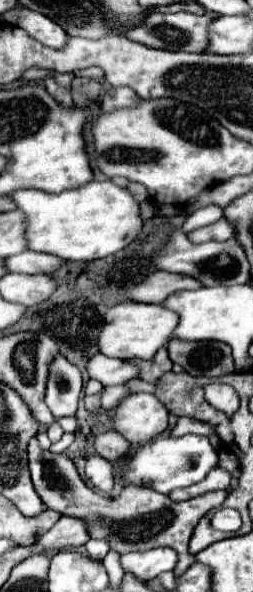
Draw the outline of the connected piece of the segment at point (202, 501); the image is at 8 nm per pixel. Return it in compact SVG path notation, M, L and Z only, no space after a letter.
M32 438L28 444L28 460L34 490L48 510L82 520L84 526L88 528L90 538L108 540L110 550L118 554L144 552L158 546L174 548L180 556L180 572L188 568L192 562L196 562L194 556L188 554L188 540L194 532L194 526L206 512L210 512L216 506L222 506L228 494L226 490L214 490L196 496L188 502L174 502L160 492L158 494L152 492L150 488L124 488L118 498L106 498L86 486L74 462L66 454L42 450L36 438Z

